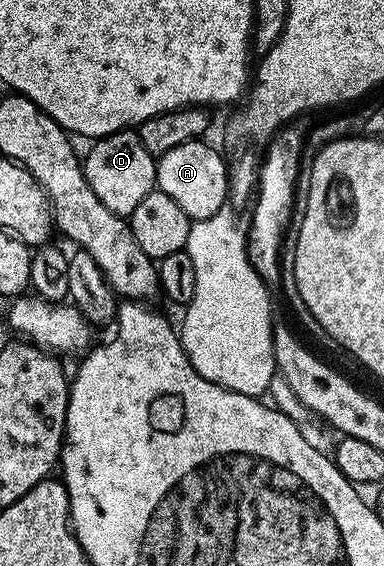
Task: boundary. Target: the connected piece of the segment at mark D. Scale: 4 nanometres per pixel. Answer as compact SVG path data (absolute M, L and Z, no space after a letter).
M132 128L121 129L118 133L108 133L106 137L94 140L89 149L89 154L84 154L83 168L85 178L99 195L99 203L107 207L115 215L128 218L129 214L143 203L148 193L154 192L157 184L157 162L143 147L139 135Z

